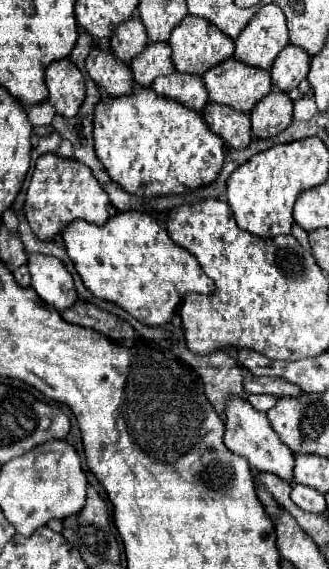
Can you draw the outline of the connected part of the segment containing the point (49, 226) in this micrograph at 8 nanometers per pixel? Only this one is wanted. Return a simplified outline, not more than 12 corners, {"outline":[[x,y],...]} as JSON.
{"outline":[[39,157],[25,199],[37,239],[105,225],[109,197],[83,163]]}

